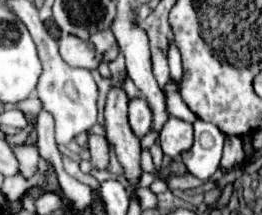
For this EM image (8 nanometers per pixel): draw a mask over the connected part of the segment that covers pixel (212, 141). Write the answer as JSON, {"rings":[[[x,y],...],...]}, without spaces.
{"rings":[[[197,120],[193,128],[195,128],[195,142],[191,150],[183,152],[183,164],[195,178],[209,180],[219,170],[225,134],[215,124],[205,120]]]}

